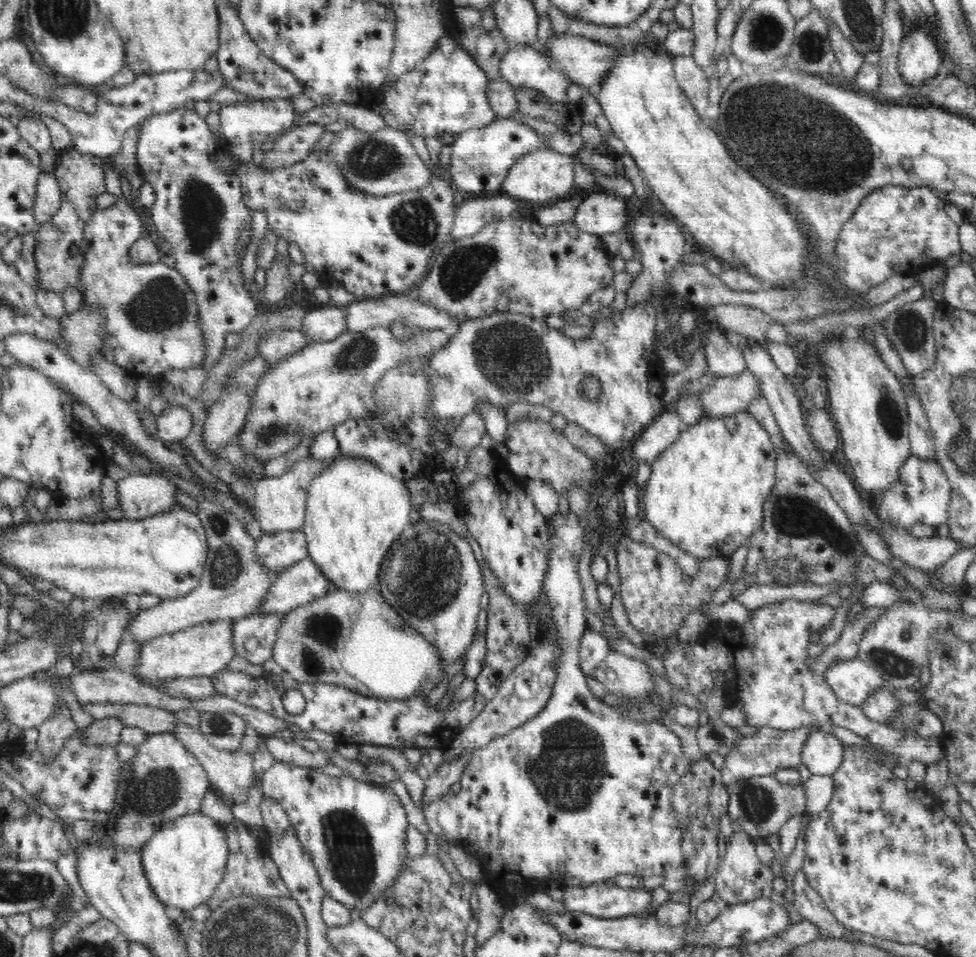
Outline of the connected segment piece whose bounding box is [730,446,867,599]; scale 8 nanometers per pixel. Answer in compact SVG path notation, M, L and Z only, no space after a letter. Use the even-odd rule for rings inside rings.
M782 446L777 451L777 482L764 500L761 529L748 540L745 576L733 586L730 599L734 599L745 586L754 583L777 584L773 576L773 566L790 557L798 557L802 561L808 584L852 584L856 582L852 576L852 565L857 558L867 554L846 511L833 499L829 490L811 475L799 457L792 455L792 450Z

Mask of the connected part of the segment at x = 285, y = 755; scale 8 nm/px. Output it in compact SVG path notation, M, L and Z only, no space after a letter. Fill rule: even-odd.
M281 736L265 738L264 745L266 745L266 749L270 750L270 754L274 756L277 762L306 768L322 767L332 763L328 754L332 750L326 751L320 748L318 751L308 752L296 743L286 742Z

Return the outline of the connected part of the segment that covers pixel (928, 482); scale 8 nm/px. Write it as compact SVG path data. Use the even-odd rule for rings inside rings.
M911 455L899 472L898 482L892 484L888 490L876 495L873 507L879 518L886 521L888 525L902 527L910 532L915 522L926 523L929 527L934 528L944 524L949 513L951 488L950 481L939 462L921 460Z

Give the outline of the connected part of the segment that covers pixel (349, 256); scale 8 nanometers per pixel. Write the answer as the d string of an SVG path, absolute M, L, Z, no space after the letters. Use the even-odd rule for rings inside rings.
M326 149L316 150L300 162L277 169L264 169L262 164L239 164L238 176L243 203L253 211L262 210L269 230L288 243L294 242L326 284L336 281L359 300L407 293L428 274L426 266L433 249L452 241L455 208L461 197L438 172L430 178L430 184L420 190L381 197L360 192L346 183L338 163Z

